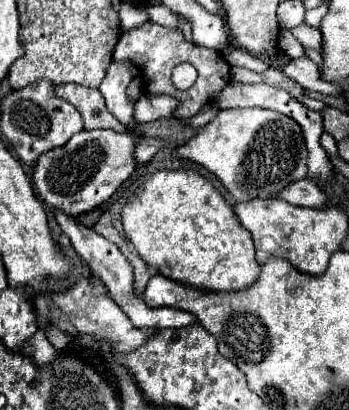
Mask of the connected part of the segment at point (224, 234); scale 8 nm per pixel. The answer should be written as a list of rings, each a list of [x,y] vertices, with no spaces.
[[[157,170],[143,184],[139,194],[129,196],[121,210],[123,230],[133,242],[139,256],[149,264],[157,266],[159,272],[175,282],[205,288],[213,292],[241,290],[251,286],[259,274],[259,264],[255,260],[255,248],[251,234],[241,226],[233,208],[221,196],[221,192],[195,170]]]

